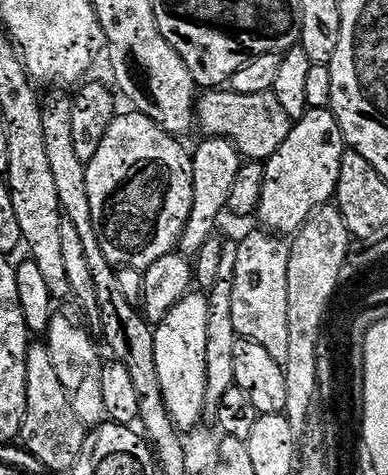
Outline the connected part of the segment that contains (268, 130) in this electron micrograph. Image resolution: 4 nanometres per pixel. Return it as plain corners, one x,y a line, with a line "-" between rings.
218,86
212,90
202,91
195,100
196,127
198,129
201,127
203,130
202,133
204,133
205,136
222,136
224,140
229,140
233,145
236,146
238,152
241,153
242,157
248,158
250,161
264,162
268,156
275,154
275,150
279,150
279,142
283,142
283,138
287,138
290,123
291,121
289,119
289,115
283,111
282,104
280,104
280,102
275,99
275,94
271,90
267,92
260,92
259,94
239,94
238,92
230,92
228,87

